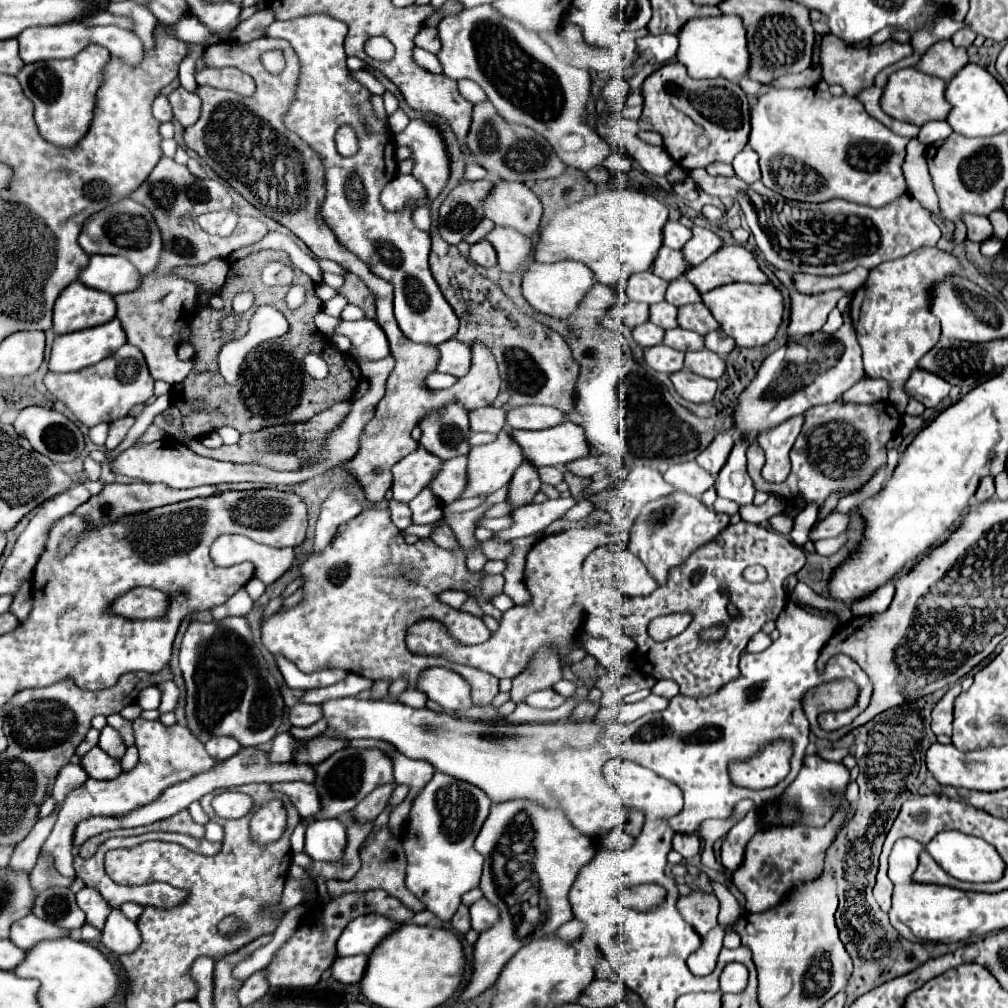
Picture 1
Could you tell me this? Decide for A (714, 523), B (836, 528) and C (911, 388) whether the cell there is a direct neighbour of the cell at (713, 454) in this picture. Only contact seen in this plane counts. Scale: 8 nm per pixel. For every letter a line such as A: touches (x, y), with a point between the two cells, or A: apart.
A: apart
B: apart
C: apart

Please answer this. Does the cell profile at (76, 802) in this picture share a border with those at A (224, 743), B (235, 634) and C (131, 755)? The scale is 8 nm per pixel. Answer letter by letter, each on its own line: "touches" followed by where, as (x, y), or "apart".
A: touches (209, 754)
B: touches (194, 735)
C: touches (137, 760)

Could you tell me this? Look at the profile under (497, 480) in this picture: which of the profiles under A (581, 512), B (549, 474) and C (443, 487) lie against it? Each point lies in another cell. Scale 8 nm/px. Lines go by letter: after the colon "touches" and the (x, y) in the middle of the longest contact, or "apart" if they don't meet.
A: apart
B: apart
C: touches (467, 476)

